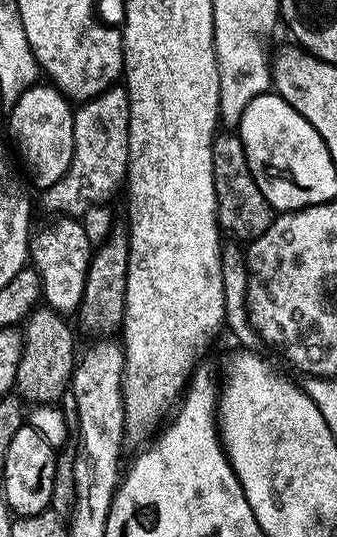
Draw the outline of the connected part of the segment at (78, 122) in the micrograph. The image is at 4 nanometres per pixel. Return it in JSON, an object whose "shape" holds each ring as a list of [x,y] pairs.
{"shape":[[[118,84],[110,86],[108,90],[104,90],[99,96],[95,96],[91,100],[80,103],[73,111],[73,159],[71,160],[71,168],[67,168],[67,172],[63,172],[63,176],[55,184],[44,187],[41,202],[50,210],[50,215],[53,216],[83,216],[91,209],[92,206],[100,206],[108,203],[109,197],[116,192],[117,189],[122,189],[123,183],[127,178],[129,169],[129,93],[126,92],[124,85]]]}

